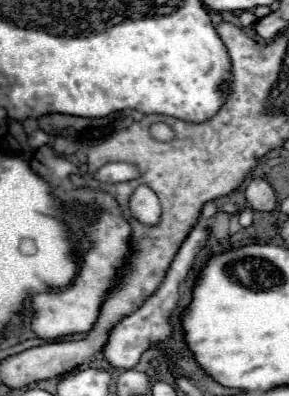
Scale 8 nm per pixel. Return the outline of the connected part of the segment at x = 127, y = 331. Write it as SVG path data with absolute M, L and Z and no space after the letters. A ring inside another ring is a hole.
M174 257L168 273L166 273L166 279L162 281L162 285L158 287L158 291L148 297L144 301L144 305L140 309L136 309L134 313L130 313L128 317L124 317L122 321L118 321L110 333L108 333L108 341L106 345L102 347L102 357L112 365L112 367L120 367L120 369L132 369L140 355L150 347L150 343L154 341L164 341L170 337L170 325L168 325L168 319L170 319L170 313L172 309L178 305L178 283L188 275L188 269L192 267L194 263L194 257Z

